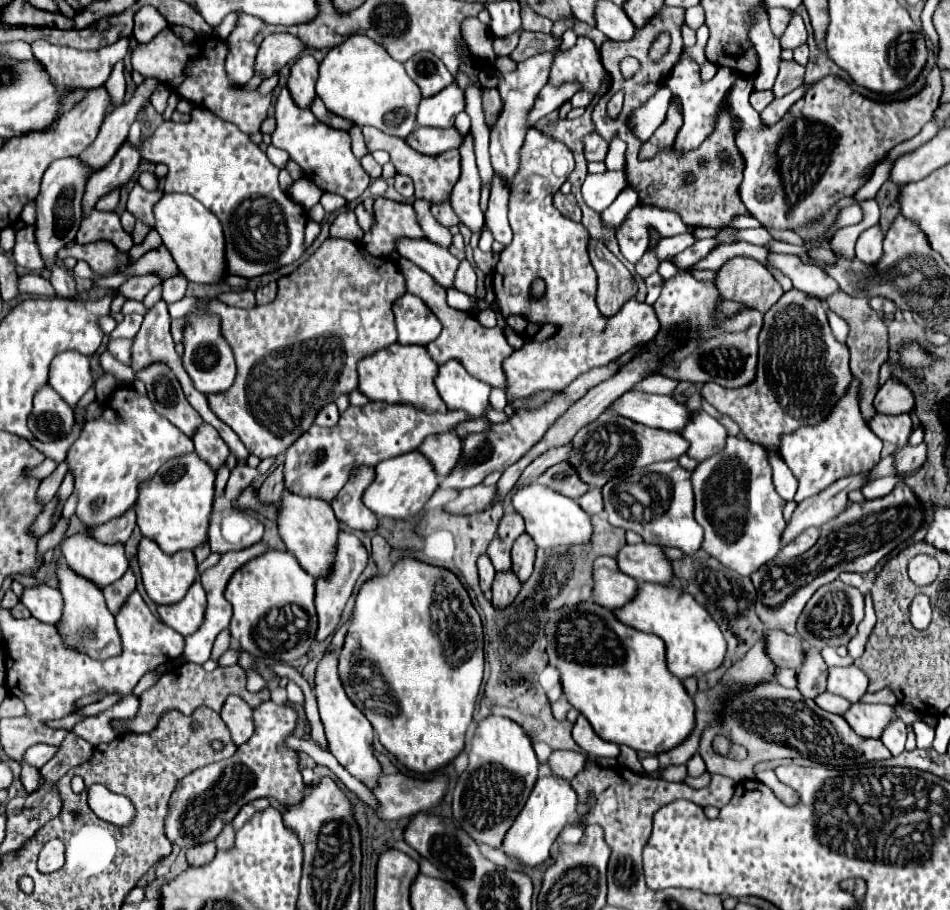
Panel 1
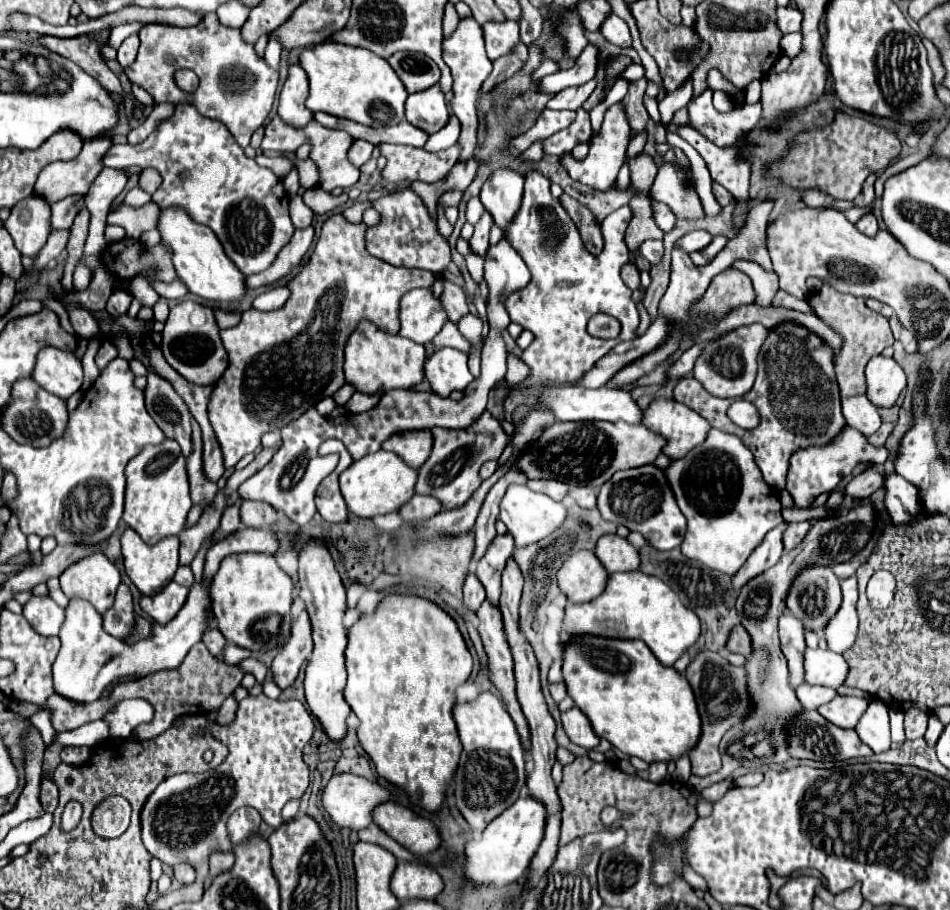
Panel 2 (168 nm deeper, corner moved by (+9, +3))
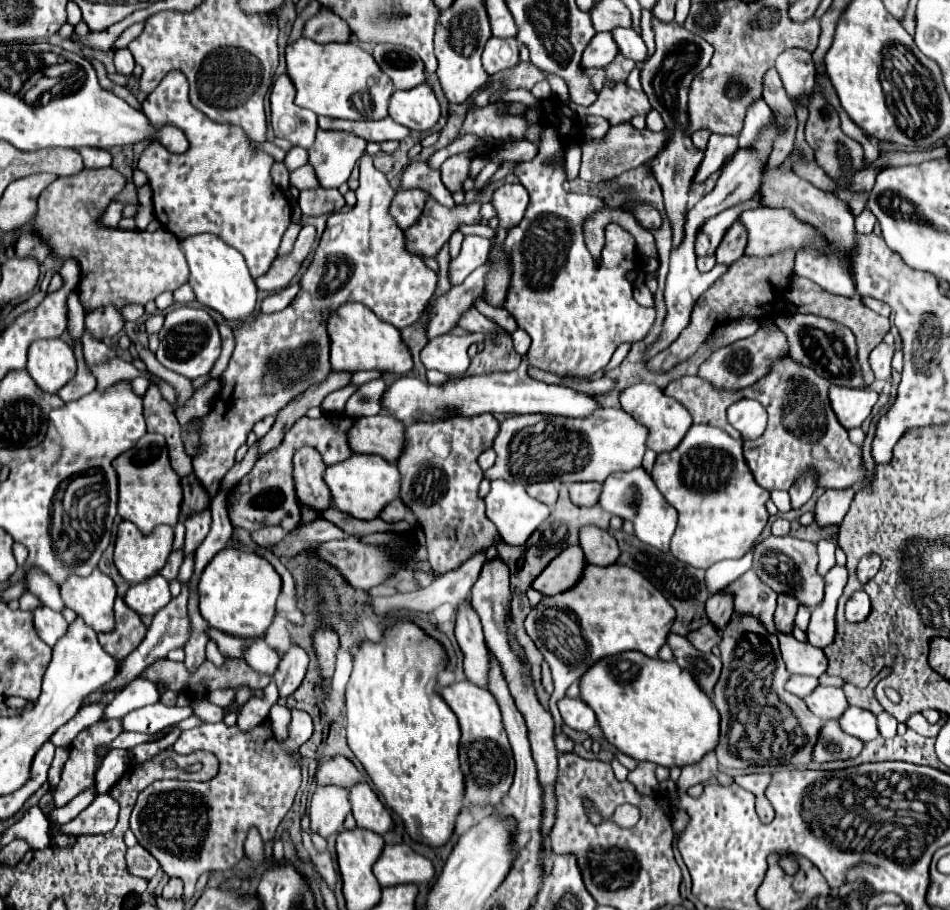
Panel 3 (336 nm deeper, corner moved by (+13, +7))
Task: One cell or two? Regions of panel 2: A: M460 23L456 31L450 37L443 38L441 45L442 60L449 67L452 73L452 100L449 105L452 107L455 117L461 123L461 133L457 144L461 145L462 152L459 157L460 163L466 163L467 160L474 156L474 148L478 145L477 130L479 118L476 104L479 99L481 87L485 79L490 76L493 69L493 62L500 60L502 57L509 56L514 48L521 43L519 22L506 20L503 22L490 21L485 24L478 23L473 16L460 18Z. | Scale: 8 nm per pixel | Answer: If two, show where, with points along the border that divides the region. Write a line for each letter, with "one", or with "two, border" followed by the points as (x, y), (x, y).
A: two, border (483, 24), (486, 55), (493, 61)

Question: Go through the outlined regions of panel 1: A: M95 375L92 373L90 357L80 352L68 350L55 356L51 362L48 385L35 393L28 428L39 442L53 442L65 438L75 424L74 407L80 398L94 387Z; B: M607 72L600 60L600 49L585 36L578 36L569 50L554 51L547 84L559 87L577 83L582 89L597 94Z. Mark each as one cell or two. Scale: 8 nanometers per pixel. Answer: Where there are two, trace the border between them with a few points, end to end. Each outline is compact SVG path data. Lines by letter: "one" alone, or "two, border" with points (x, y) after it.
A: two, border (48, 385), (61, 396), (73, 408)
B: one

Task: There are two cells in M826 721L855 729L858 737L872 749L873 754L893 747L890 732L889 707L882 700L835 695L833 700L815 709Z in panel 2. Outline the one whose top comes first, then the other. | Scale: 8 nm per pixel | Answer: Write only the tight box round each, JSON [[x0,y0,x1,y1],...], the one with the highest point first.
[[815,695,869,729],[855,699,893,754]]

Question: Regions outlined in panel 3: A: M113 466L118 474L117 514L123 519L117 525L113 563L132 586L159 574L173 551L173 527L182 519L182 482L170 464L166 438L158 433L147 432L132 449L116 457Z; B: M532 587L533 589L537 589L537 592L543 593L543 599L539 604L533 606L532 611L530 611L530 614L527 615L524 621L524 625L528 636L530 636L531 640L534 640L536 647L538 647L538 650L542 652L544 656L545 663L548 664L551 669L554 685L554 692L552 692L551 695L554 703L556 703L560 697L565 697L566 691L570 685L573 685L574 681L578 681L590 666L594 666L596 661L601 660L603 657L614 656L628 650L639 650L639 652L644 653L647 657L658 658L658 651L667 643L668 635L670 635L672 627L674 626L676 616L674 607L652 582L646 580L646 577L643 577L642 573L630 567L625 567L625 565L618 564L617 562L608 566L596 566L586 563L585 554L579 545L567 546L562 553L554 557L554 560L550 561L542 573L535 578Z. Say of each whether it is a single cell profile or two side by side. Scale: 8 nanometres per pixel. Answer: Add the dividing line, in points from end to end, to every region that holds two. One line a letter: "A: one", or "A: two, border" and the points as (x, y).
A: two, border (123, 520), (129, 520), (144, 533), (149, 532), (160, 524), (167, 524), (172, 527)
B: two, border (586, 563), (577, 582), (570, 588), (551, 596), (543, 596)

